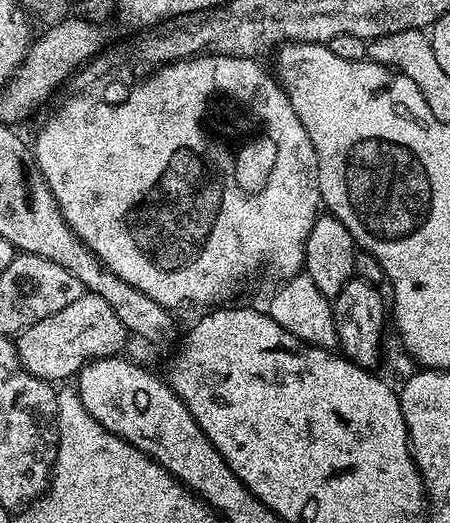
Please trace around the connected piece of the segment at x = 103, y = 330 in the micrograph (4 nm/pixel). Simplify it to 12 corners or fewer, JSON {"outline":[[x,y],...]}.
{"outline":[[81,295],[16,336],[35,377],[69,379],[122,354],[127,332]]}

